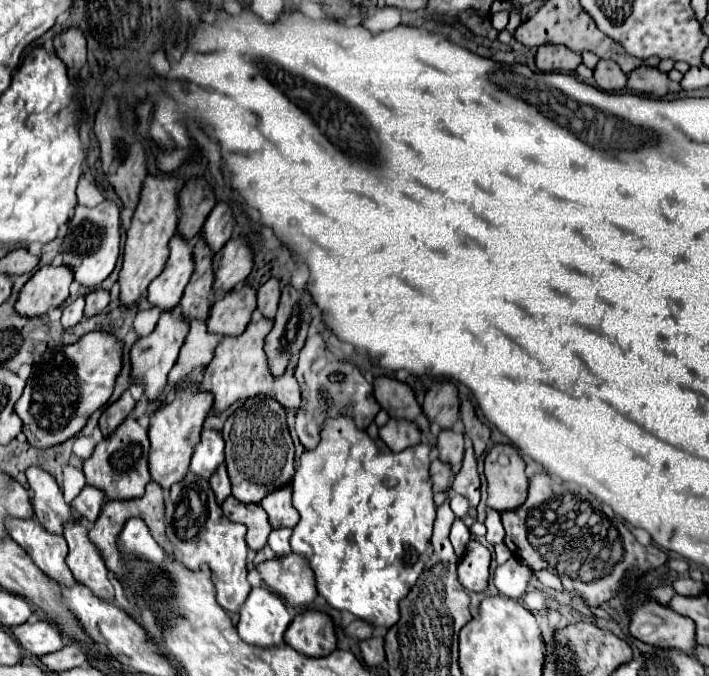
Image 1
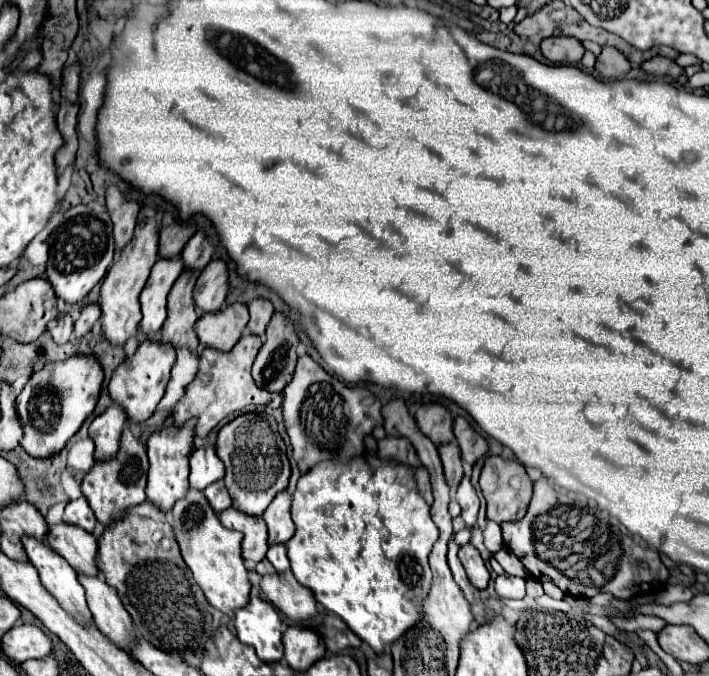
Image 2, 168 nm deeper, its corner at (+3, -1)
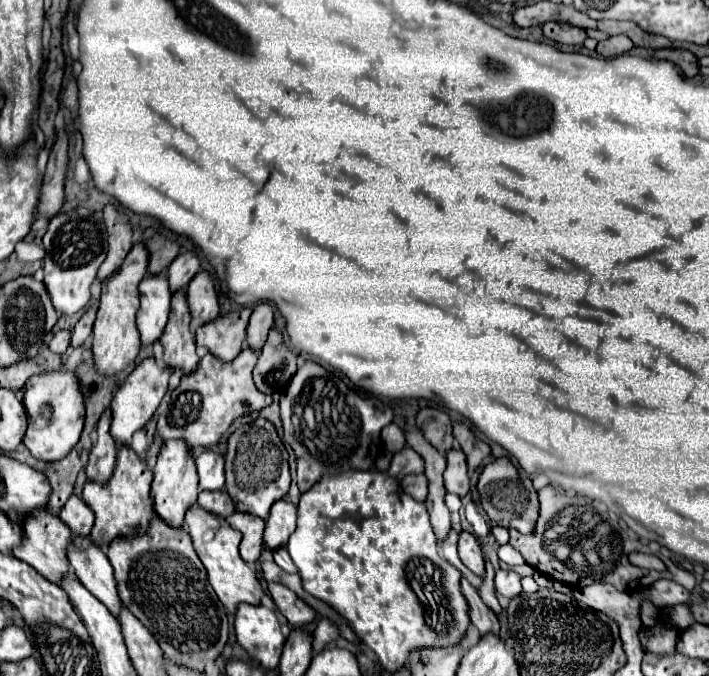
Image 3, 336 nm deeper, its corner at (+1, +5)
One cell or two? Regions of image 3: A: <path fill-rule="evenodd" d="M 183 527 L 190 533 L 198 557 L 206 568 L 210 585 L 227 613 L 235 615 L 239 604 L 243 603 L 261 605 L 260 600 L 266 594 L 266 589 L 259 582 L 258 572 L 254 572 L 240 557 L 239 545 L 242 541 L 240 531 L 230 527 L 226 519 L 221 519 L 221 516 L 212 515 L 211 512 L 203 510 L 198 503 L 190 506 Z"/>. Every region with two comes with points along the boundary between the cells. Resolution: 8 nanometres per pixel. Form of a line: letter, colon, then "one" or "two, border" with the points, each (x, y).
A: one

